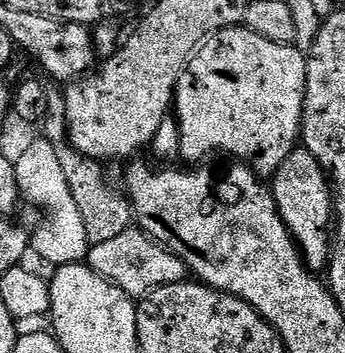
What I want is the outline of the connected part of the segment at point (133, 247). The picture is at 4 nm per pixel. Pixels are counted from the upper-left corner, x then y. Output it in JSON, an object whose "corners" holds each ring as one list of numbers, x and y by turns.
{"corners":[[138,227,128,228,126,232,105,243,89,248,86,263,94,272,102,275,113,285,133,299,142,299,155,289,173,285,187,278,185,265,167,249,161,248,151,238,147,238]]}

